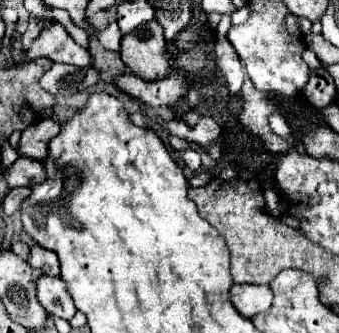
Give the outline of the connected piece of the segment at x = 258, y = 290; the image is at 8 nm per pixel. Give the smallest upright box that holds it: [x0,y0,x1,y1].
[230,285,272,317]

